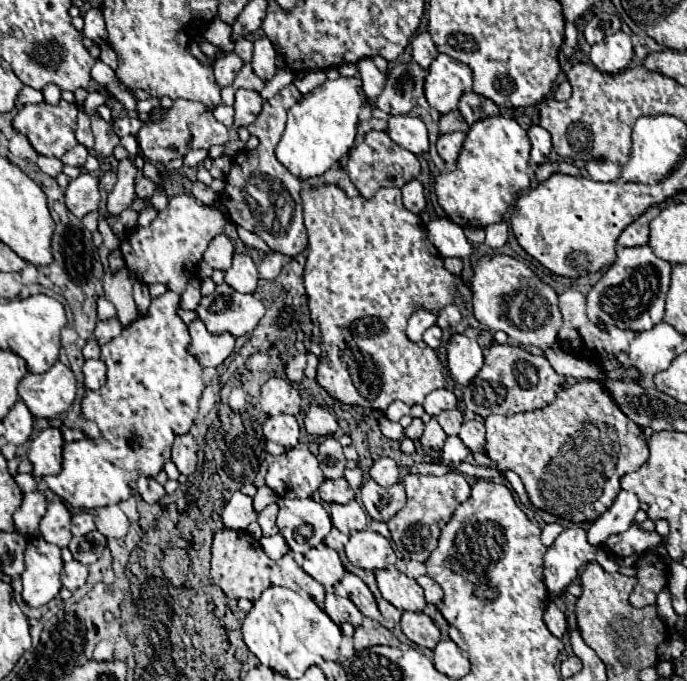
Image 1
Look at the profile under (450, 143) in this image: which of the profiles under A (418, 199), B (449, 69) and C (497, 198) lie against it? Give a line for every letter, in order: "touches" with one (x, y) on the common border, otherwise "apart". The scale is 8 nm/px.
A: apart
B: apart
C: touches (461, 148)

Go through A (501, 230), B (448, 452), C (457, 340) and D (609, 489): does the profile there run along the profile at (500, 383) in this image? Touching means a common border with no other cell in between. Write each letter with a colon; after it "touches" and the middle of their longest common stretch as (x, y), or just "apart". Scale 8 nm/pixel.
A: apart
B: apart
C: touches (479, 369)
D: touches (528, 410)

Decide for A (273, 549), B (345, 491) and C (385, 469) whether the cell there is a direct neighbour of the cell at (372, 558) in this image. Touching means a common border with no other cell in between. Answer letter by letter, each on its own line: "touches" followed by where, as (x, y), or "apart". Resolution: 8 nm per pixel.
A: apart
B: apart
C: apart

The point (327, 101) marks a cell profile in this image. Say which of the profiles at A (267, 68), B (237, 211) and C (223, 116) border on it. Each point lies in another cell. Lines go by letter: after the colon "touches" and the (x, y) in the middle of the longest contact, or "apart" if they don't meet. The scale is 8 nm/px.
A: apart
B: touches (277, 157)
C: apart

